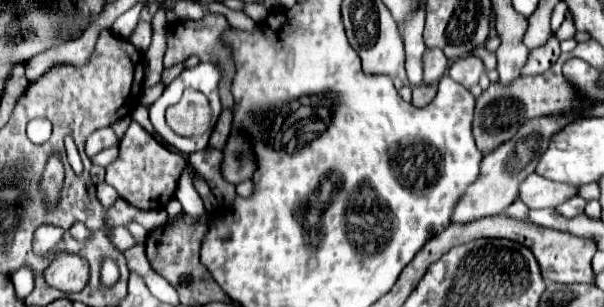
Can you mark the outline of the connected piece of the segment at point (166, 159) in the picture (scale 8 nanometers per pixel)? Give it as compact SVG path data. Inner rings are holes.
M130 122L128 130L120 140L120 156L106 168L106 182L116 188L116 192L140 210L164 208L176 192L178 176L185 166L185 159L180 153L164 148L152 134L148 134L138 122Z

